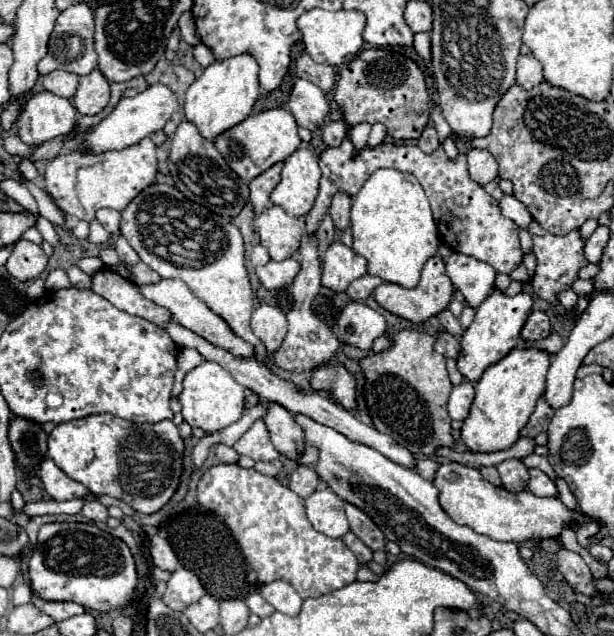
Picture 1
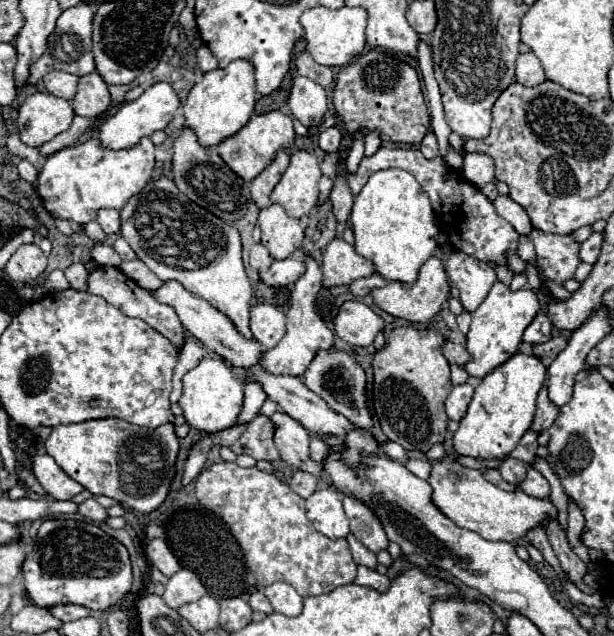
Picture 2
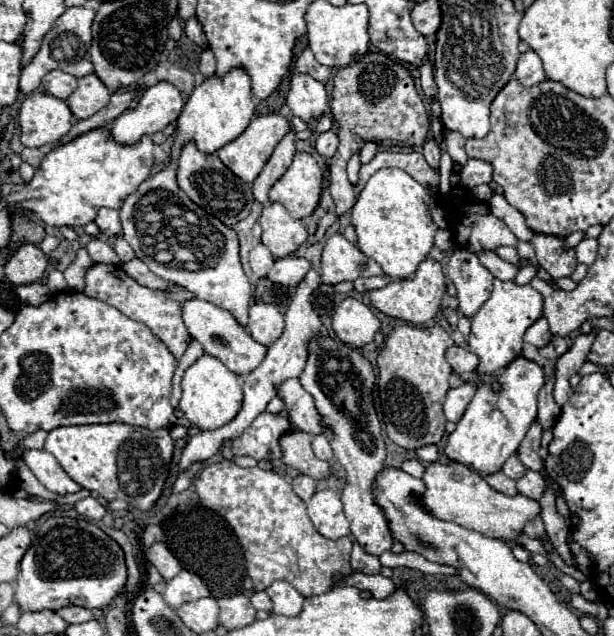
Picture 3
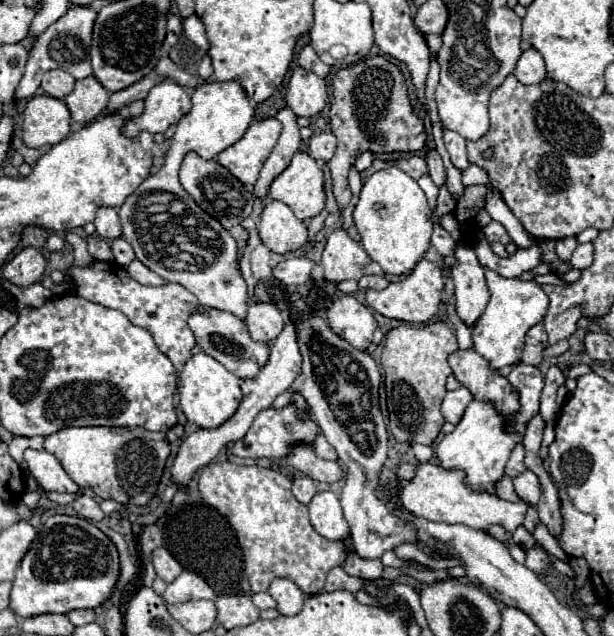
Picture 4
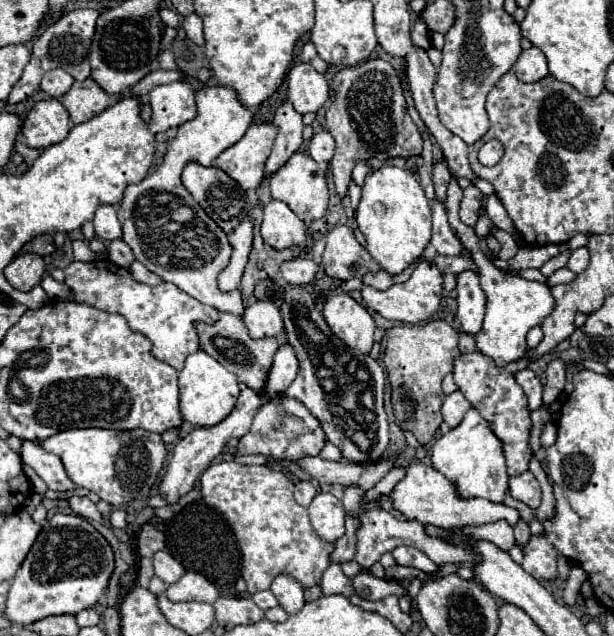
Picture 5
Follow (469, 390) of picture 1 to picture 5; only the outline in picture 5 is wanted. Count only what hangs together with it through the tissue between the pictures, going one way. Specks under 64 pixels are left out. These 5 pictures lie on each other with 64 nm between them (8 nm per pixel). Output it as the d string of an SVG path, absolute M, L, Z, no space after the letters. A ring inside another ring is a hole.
M454 392L450 396L446 396L444 404L442 404L442 416L444 416L444 422L450 426L450 428L456 428L460 424L460 420L464 418L466 410L470 408L468 400L464 398L462 392Z

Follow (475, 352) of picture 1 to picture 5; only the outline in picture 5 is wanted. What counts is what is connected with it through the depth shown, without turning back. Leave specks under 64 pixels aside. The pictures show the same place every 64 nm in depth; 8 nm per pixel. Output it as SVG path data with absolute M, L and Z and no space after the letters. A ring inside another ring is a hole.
M452 178L450 184L448 184L448 196L446 196L448 222L454 228L456 236L462 240L464 248L472 254L476 266L480 268L480 286L486 294L486 316L484 316L482 332L476 334L476 346L482 354L490 356L498 366L506 366L514 360L520 360L526 354L526 348L528 348L526 346L526 334L528 334L528 330L534 328L534 326L540 326L542 320L548 314L552 314L552 308L556 306L556 302L554 302L552 292L546 284L502 274L492 262L488 262L488 258L480 252L480 246L478 246L478 240L474 238L472 228L462 224L462 220L458 218L460 200L462 200L462 190L456 184L456 178Z

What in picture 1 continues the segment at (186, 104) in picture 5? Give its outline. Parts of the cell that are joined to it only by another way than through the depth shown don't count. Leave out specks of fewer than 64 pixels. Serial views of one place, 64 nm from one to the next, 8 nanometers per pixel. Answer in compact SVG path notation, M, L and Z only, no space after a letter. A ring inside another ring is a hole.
M152 84L134 98L122 98L114 108L114 112L108 118L104 118L92 132L86 134L84 146L90 148L92 152L128 148L132 144L138 144L142 138L150 136L152 132L162 130L176 110L178 110L178 102L176 96L172 96L172 90L164 84Z

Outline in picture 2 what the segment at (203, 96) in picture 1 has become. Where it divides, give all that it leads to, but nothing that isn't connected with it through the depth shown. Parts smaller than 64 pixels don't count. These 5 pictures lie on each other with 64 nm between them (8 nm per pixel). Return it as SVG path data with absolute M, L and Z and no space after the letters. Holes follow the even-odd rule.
M234 60L224 70L216 68L212 72L206 72L202 82L196 84L186 104L182 106L186 128L192 128L204 148L212 148L220 144L220 140L226 140L232 136L232 132L238 132L248 124L256 104L256 86L254 86L254 66L246 60Z

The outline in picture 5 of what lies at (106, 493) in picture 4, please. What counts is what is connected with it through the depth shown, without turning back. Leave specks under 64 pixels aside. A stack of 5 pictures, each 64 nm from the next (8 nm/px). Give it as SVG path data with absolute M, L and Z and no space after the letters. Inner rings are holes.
M66 430L42 440L42 448L60 456L70 480L78 488L96 492L100 500L108 502L114 508L124 506L136 498L148 498L150 488L156 484L156 478L166 460L166 446L160 434L146 430Z

